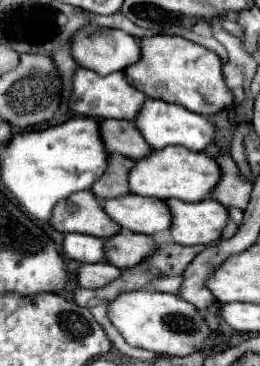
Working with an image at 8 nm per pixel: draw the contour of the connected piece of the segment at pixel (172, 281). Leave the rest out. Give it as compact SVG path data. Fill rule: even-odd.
M162 276L158 280L152 280L150 288L152 290L160 290L160 292L172 292L172 294L176 294L178 288L180 288L180 284L182 284L180 276Z

